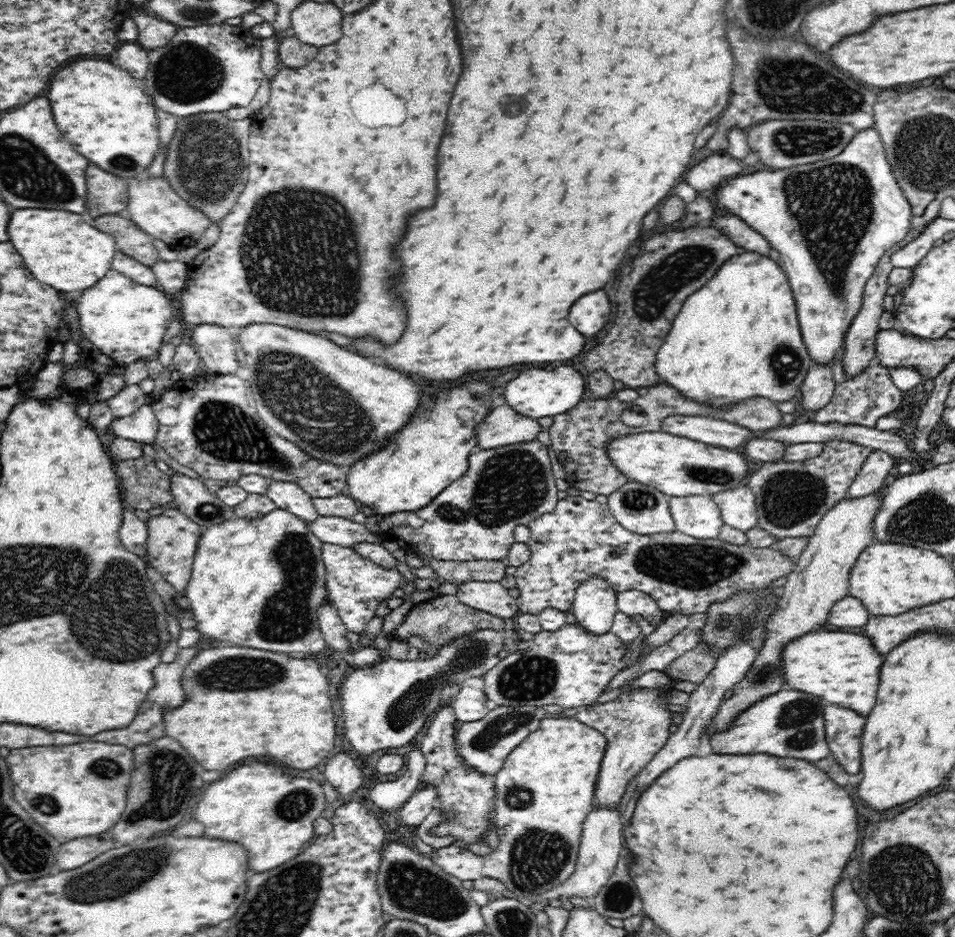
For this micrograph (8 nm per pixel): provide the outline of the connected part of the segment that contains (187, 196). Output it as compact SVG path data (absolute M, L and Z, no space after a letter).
M200 113L179 118L178 132L170 144L164 174L176 194L199 208L213 222L232 210L248 182L251 118L230 120L224 113Z

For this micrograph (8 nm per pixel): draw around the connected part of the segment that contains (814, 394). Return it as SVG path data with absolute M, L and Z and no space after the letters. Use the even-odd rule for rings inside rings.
M813 363L800 387L802 406L806 410L815 411L824 408L830 402L836 385L830 364Z

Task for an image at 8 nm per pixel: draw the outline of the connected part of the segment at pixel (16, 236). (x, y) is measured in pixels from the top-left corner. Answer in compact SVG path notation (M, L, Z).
M24 208L14 210L8 223L8 236L22 254L28 270L44 284L60 292L86 290L94 286L110 268L116 254L116 242L106 232L90 226L80 214L64 210Z

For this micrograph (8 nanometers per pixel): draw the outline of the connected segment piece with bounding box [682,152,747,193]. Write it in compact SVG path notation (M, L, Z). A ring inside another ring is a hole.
M728 152L715 153L688 170L683 175L682 181L690 184L699 193L714 188L724 178L742 175L746 167L744 160L734 158Z

